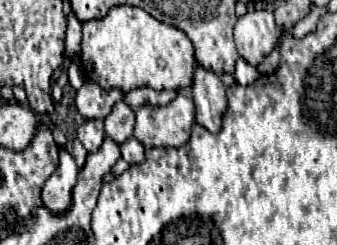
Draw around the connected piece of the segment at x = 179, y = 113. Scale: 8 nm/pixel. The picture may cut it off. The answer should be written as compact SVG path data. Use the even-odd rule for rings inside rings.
M178 94L166 106L142 106L136 112L134 138L138 138L144 148L178 148L190 140L190 130L194 124L194 102L186 94Z

